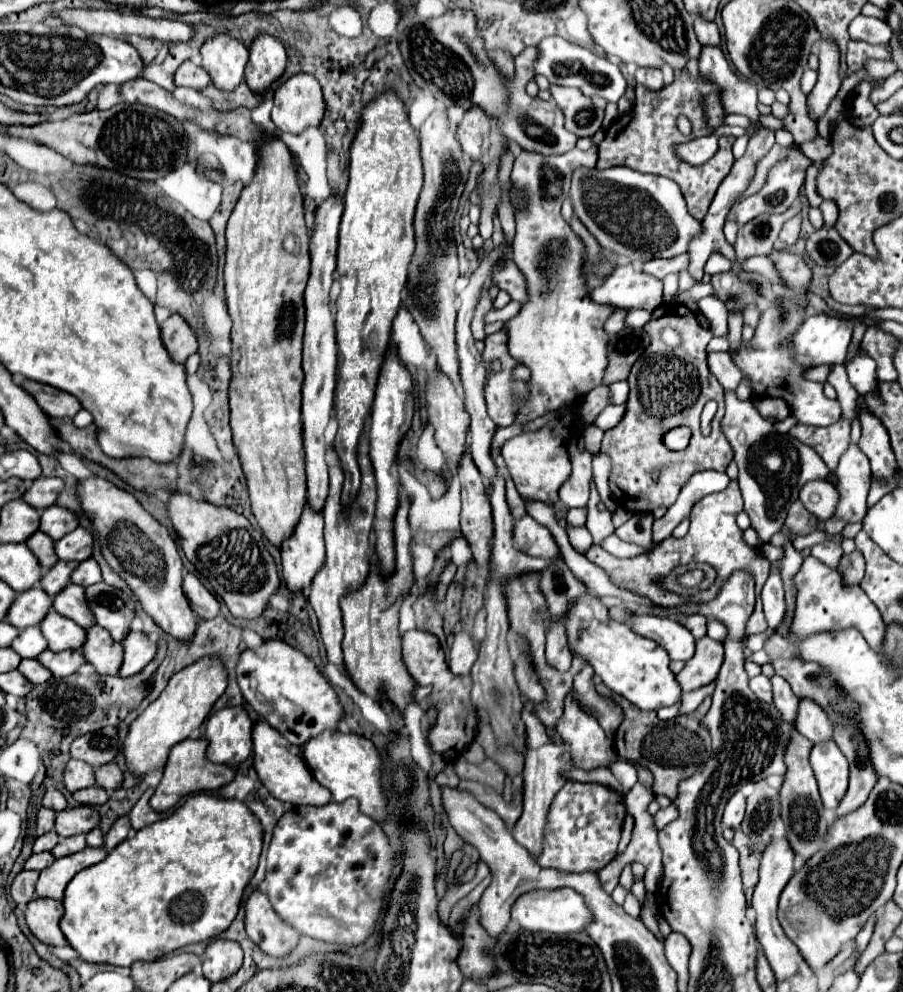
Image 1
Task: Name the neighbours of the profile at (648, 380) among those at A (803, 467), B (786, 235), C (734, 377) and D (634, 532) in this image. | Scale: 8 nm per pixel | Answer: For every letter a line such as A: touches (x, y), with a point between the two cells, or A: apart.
A: touches (730, 446)
B: apart
C: touches (712, 374)
D: touches (642, 514)

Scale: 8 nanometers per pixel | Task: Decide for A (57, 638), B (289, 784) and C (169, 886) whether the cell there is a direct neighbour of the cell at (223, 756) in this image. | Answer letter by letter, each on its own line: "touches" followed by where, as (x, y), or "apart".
A: apart
B: touches (252, 740)
C: apart

